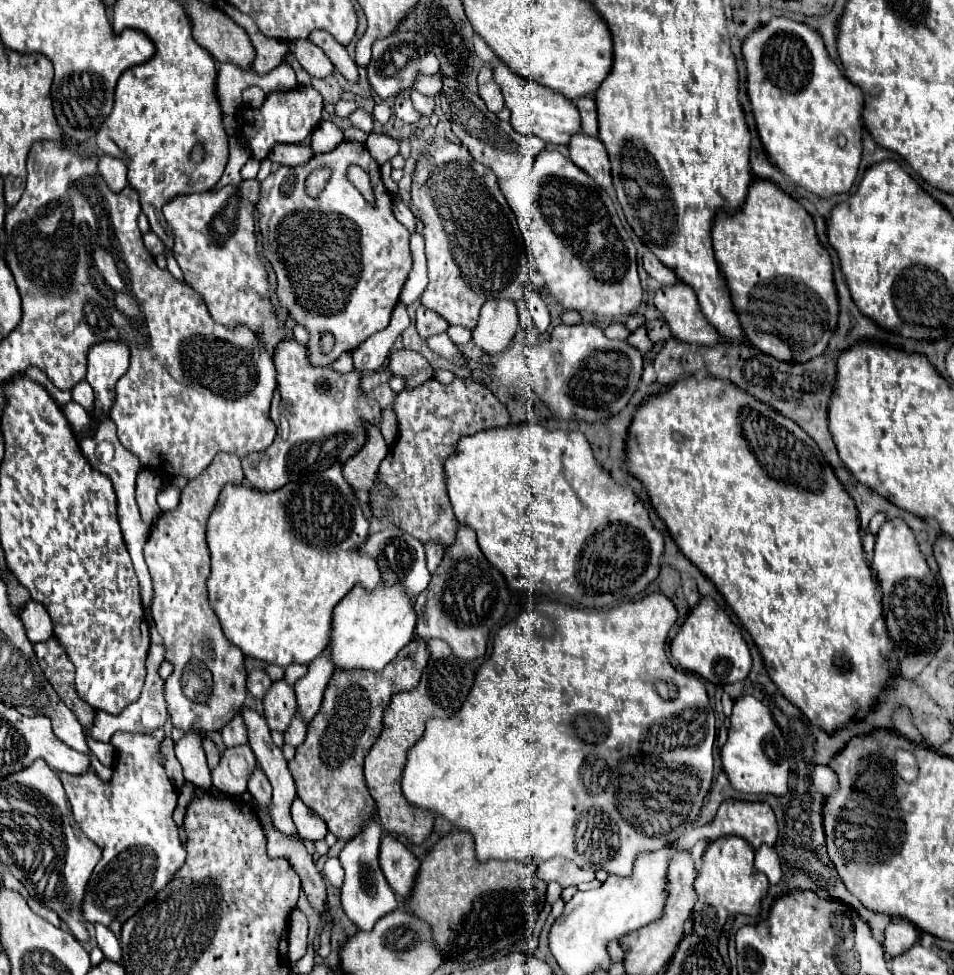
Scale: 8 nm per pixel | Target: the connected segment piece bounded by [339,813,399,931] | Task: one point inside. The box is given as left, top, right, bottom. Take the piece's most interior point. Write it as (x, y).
(366, 897)

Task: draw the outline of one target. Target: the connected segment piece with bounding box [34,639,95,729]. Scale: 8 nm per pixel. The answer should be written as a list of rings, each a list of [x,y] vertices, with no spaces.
[[[55,639],[36,643],[34,645],[35,655],[39,666],[45,673],[45,679],[53,685],[61,701],[75,713],[75,717],[81,721],[85,729],[89,729],[89,723],[93,723],[93,709],[81,699],[77,699],[73,679],[75,679],[75,667],[69,663],[69,657],[63,653],[61,645]]]

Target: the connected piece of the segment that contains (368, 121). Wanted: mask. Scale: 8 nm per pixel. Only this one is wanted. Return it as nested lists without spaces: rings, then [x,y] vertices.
[[[361,107],[355,109],[353,113],[349,113],[349,123],[351,123],[353,127],[359,127],[359,129],[367,131],[367,133],[371,133],[371,129],[373,129],[373,119],[371,119],[371,115],[365,113]]]

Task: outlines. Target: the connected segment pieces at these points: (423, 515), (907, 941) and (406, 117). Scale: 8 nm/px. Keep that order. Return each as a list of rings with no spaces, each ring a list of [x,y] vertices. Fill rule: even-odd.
[[[429,379],[419,387],[399,393],[393,409],[399,421],[399,433],[379,465],[377,479],[369,491],[369,509],[381,523],[391,523],[401,531],[411,533],[423,545],[435,541],[447,549],[455,543],[461,525],[453,515],[445,491],[441,461],[453,451],[463,433],[475,435],[479,431],[505,427],[509,425],[509,413],[487,387],[473,379],[455,379],[449,385]],[[383,485],[391,495],[383,493]]]
[[[893,917],[889,927],[885,929],[883,949],[889,957],[899,957],[909,951],[917,941],[917,927],[905,919]]]
[[[399,95],[395,97],[394,111],[395,115],[397,115],[403,123],[407,123],[407,125],[419,121],[419,117],[421,117],[421,115],[413,109],[411,99],[402,99]]]

